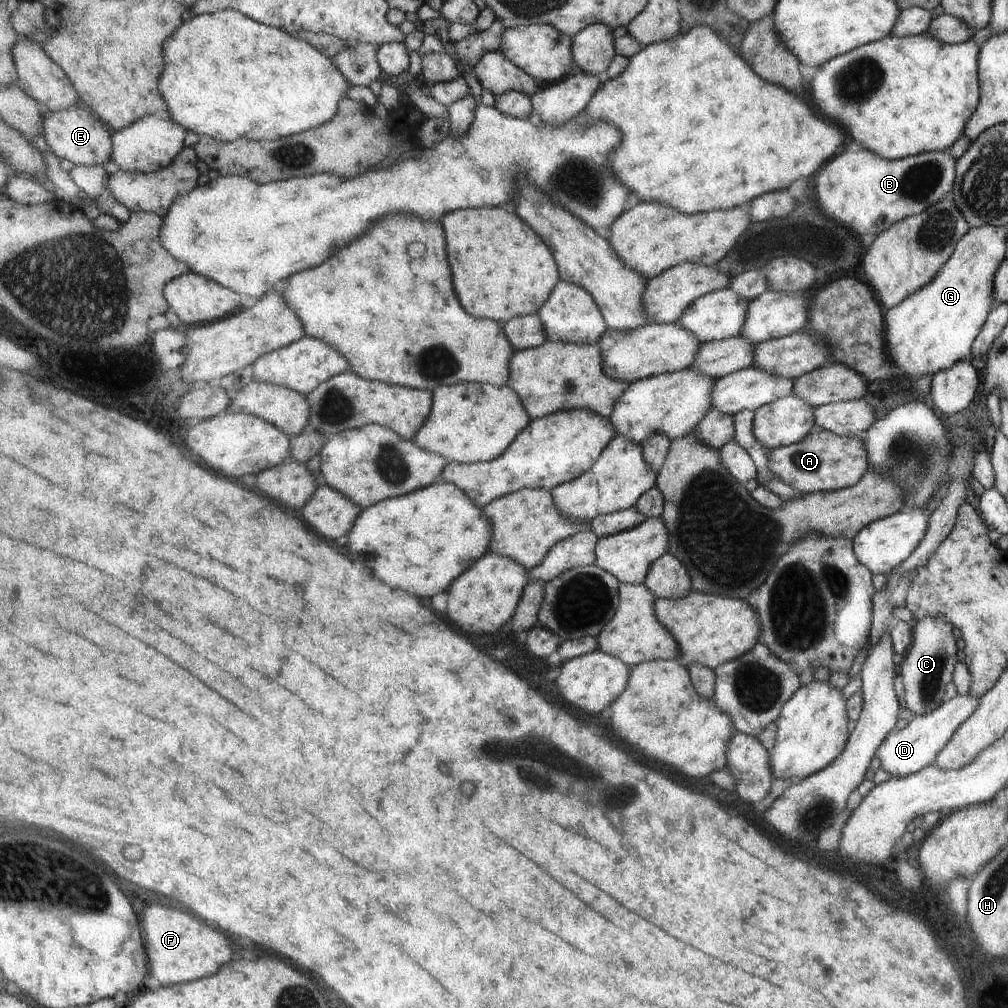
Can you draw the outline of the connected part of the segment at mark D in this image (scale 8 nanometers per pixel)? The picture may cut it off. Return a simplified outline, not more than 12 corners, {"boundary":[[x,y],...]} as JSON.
{"boundary":[[956,695],[887,734],[875,750],[893,778],[933,766],[977,708]]}

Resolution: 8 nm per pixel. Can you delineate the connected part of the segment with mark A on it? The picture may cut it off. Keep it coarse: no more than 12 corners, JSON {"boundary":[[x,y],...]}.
{"boundary":[[814,426],[770,449],[767,468],[800,495],[833,492],[865,474],[859,435]]}

